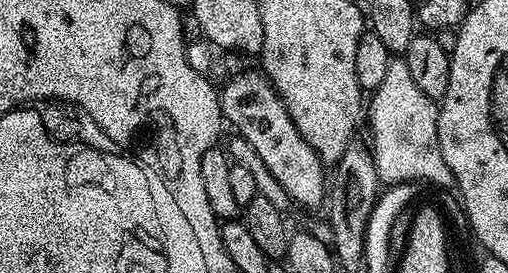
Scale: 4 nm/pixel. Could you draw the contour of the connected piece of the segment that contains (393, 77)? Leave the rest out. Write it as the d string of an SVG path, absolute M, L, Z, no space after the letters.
M392 57L381 84L370 95L371 142L369 149L375 158L380 183L432 182L435 186L455 186L453 172L441 156L441 144L437 140L439 108L436 99L425 96L409 73L406 57Z

